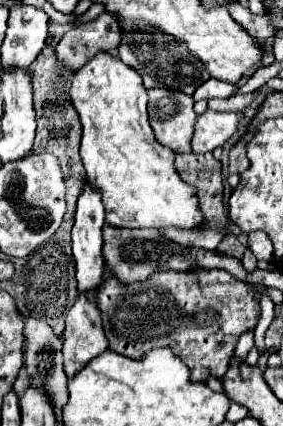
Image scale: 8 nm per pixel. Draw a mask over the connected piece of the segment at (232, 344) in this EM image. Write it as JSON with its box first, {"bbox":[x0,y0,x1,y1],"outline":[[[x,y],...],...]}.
{"bbox":[96,268,260,382],"outline":[[[104,268],[104,282],[96,290],[96,302],[102,312],[102,322],[104,322],[104,332],[108,338],[108,348],[128,356],[128,358],[138,358],[152,350],[166,346],[170,348],[184,364],[190,368],[190,382],[206,382],[208,376],[214,376],[222,380],[226,374],[226,368],[232,360],[232,354],[236,350],[238,338],[254,330],[258,320],[260,320],[260,304],[254,302],[254,288],[250,284],[244,284],[230,276],[226,270],[192,270],[192,272],[174,272],[174,270],[162,270],[154,272],[144,282],[134,282],[134,284],[124,284]]]}

